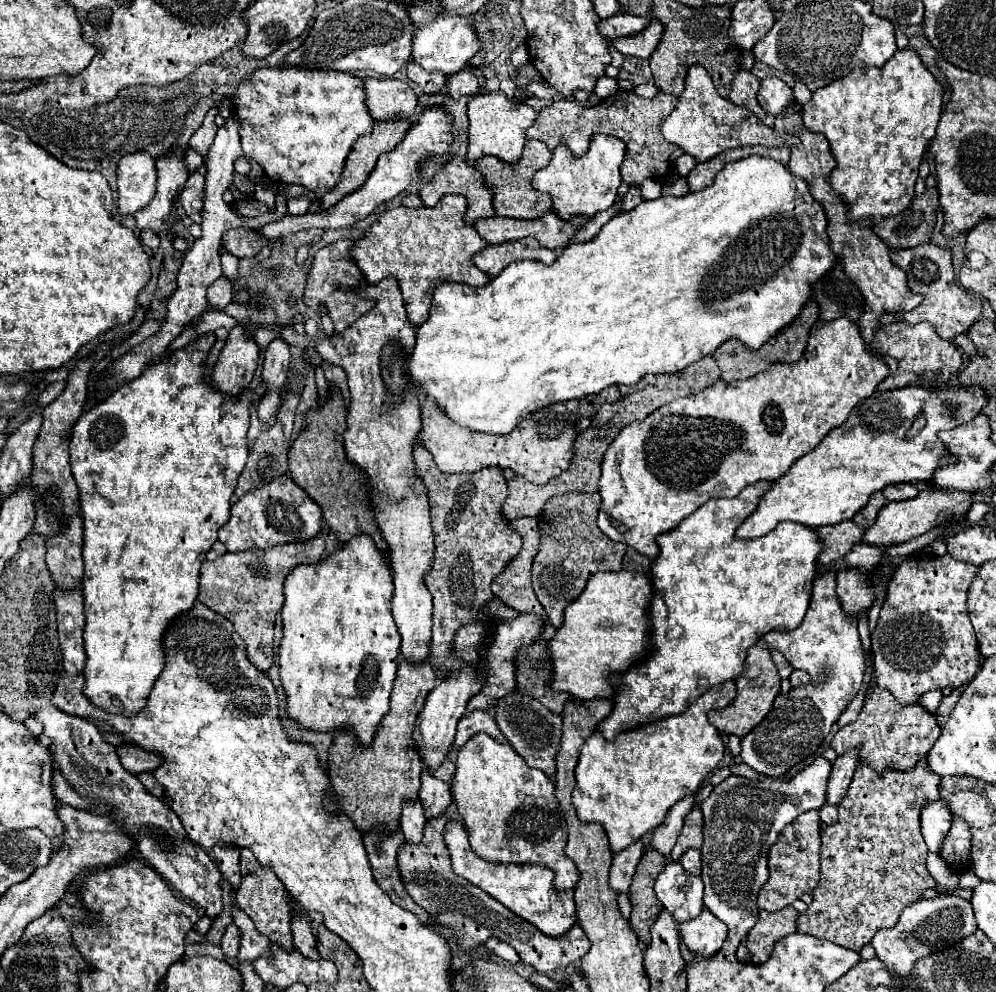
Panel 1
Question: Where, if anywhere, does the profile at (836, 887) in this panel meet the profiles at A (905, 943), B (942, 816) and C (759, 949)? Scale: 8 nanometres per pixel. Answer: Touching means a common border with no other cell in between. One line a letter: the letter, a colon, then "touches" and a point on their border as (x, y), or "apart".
A: touches (897, 920)
B: touches (920, 822)
C: touches (795, 921)

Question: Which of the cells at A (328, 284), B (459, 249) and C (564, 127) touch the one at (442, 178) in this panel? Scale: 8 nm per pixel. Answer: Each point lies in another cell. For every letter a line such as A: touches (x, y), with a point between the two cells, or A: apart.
A: apart
B: touches (459, 195)
C: apart

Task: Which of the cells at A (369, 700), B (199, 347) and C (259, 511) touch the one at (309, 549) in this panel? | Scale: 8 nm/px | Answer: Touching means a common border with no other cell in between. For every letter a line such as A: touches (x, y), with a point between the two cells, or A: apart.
A: touches (291, 572)
B: touches (199, 580)
C: touches (273, 546)

